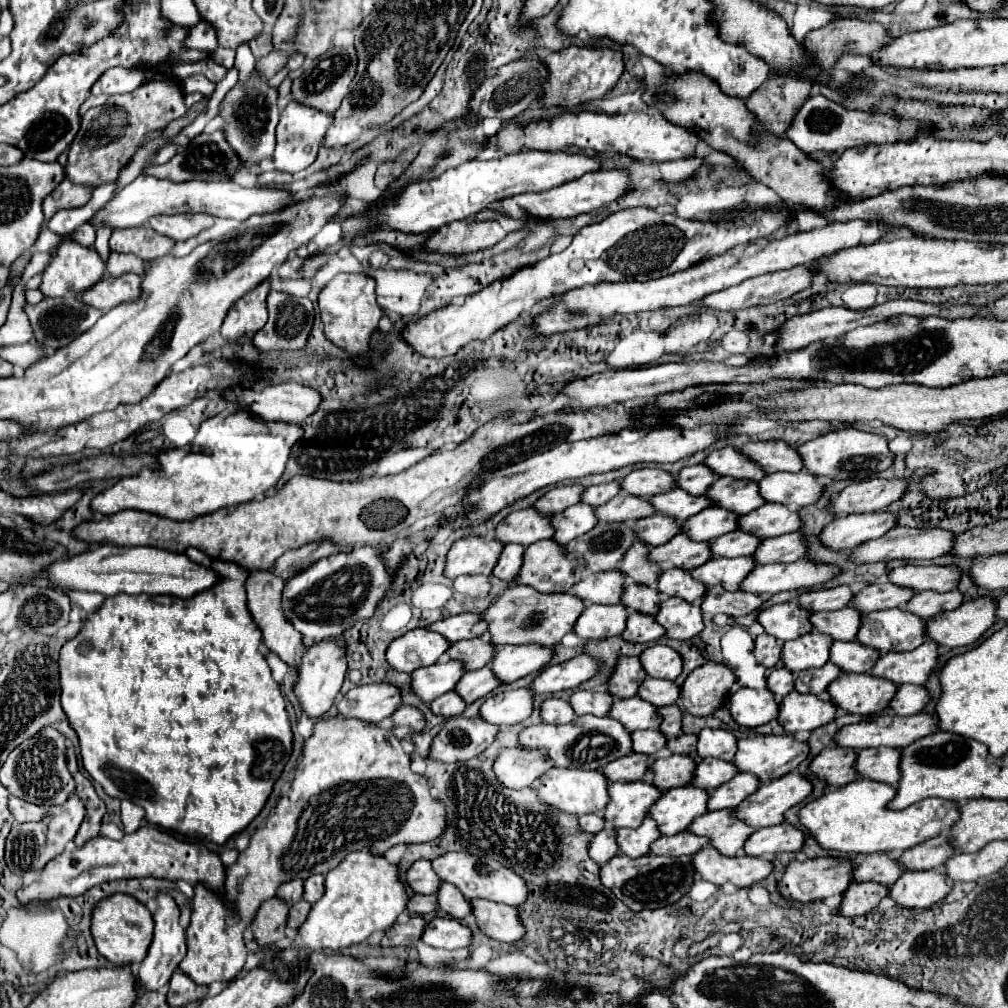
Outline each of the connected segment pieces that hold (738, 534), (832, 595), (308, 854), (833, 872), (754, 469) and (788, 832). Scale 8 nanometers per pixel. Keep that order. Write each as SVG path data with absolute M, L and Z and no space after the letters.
M734 531L730 535L722 535L720 539L716 539L712 543L712 551L714 555L754 555L754 551L758 549L762 541L756 535L750 535L746 531Z
M838 585L832 589L808 591L798 597L798 603L810 611L836 611L848 607L854 599L854 593L848 585Z
M328 717L314 725L314 735L304 743L302 771L296 773L292 787L276 805L276 815L268 819L266 827L252 835L250 847L240 851L236 865L226 869L224 895L216 895L202 885L196 885L192 899L192 919L186 929L188 953L180 963L180 971L196 985L210 985L214 981L230 981L242 973L248 951L244 935L248 923L254 919L260 903L276 895L280 883L290 879L308 879L314 873L326 875L352 851L372 847L374 853L384 853L398 843L424 843L440 837L446 831L444 803L430 793L428 779L410 769L410 755L402 749L400 739L392 729L382 729L374 723L364 723L350 717Z
M816 857L816 859L806 859L804 863L792 861L786 867L784 877L778 881L778 891L782 897L800 901L800 903L810 903L816 899L826 899L830 895L842 895L846 887L854 883L854 863L848 859L840 857Z
M732 445L712 451L706 457L704 465L708 465L716 475L730 475L734 479L758 481L758 479L766 477L766 471L762 467L758 467L758 463L754 463L752 459L742 455L742 451Z
M780 823L774 827L764 827L758 829L748 841L744 851L754 857L762 855L774 855L774 853L784 853L784 851L800 851L806 841L804 831L796 829L790 823Z

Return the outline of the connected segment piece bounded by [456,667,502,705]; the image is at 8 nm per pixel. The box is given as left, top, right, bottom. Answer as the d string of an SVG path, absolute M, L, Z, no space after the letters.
M482 667L478 671L468 671L466 677L460 679L456 691L470 705L470 703L474 703L476 699L488 695L490 691L494 691L500 685L502 685L502 681L492 673L492 669L490 667Z

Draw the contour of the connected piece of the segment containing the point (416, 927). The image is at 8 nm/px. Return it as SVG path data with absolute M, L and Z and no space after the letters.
M414 915L406 923L394 923L386 931L382 945L386 945L386 947L396 947L396 945L416 947L416 943L422 939L424 929L426 929L426 919L420 915Z

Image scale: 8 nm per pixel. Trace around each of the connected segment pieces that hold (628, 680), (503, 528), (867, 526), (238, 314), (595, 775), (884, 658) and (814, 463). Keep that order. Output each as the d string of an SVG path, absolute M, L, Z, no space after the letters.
M620 657L614 675L610 677L608 691L614 697L634 697L638 695L638 687L644 683L646 671L638 657Z
M534 507L514 511L496 527L496 539L502 543L518 543L518 545L532 545L540 539L554 537L556 529L550 523L548 515L538 513Z
M892 511L846 515L846 517L836 517L834 523L826 525L820 539L824 541L826 547L832 547L836 551L842 549L854 551L862 543L882 537L894 525L898 525L898 513Z
M270 279L256 285L248 291L242 299L234 303L222 323L222 337L224 339L238 339L246 331L256 333L268 319L266 313L266 295L270 291Z
M554 767L554 769L548 769L546 775L542 775L542 781L538 785L538 797L544 803L556 805L558 809L574 813L574 815L600 813L610 803L608 779L600 771L596 771L596 769L584 771L584 769L568 769L568 767L560 769L560 767Z
M926 639L920 647L908 653L884 653L872 669L872 675L890 679L898 685L914 683L924 685L930 673L938 667L938 643Z
M854 427L830 431L822 437L816 437L804 445L798 447L798 453L806 465L806 469L818 477L828 477L832 481L838 479L850 479L850 481L862 481L868 479L894 463L894 453L888 449L888 437L866 433Z

